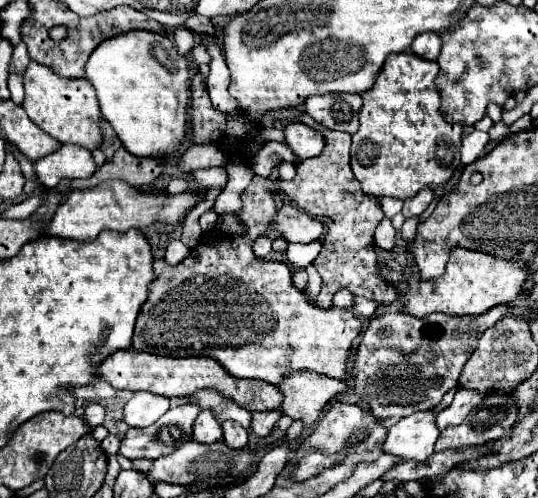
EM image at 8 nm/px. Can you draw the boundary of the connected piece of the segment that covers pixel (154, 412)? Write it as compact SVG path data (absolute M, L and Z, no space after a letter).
M149 391L133 393L133 397L125 405L125 423L129 427L149 427L161 415L165 415L171 407L169 397L153 395Z

